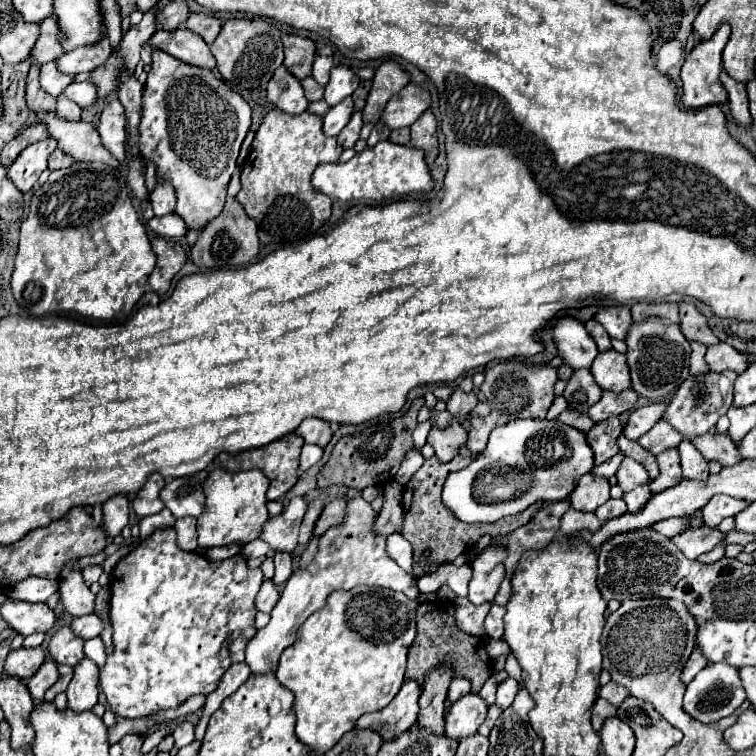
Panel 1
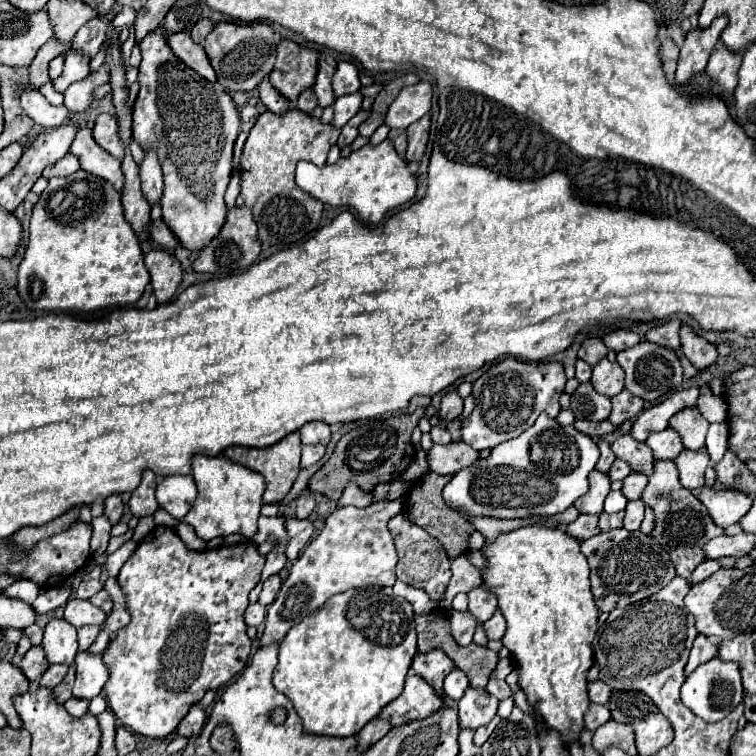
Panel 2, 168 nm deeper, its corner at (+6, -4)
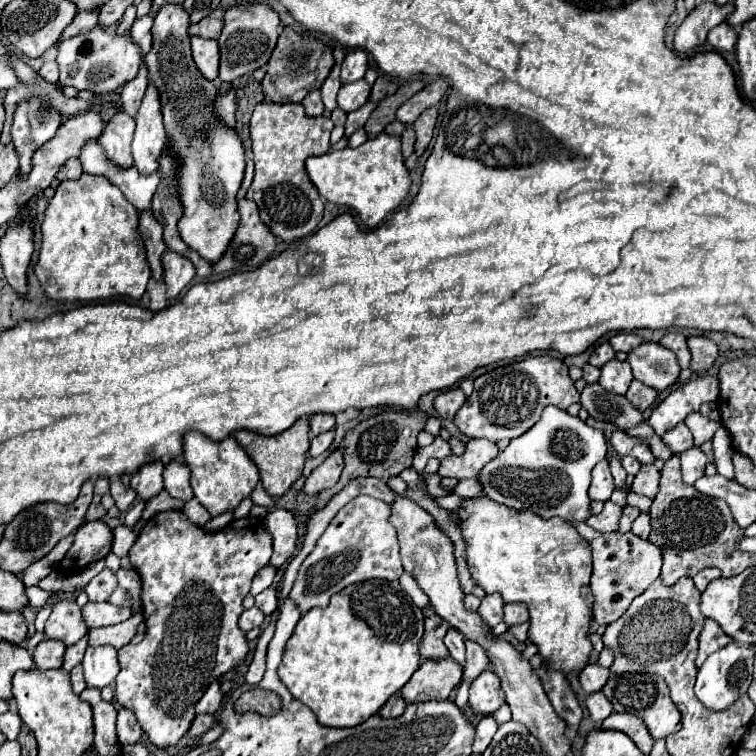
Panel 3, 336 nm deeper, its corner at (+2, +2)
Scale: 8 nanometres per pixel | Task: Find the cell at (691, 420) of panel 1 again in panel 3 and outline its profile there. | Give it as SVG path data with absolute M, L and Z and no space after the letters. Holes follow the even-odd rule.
M692 412L684 422L686 422L686 426L690 428L690 432L694 436L694 446L702 446L704 442L712 440L714 430L718 428L718 422L702 416L700 412Z

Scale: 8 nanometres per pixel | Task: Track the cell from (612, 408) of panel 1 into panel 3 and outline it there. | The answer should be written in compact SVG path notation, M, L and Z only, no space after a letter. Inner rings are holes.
M632 380L630 388L628 388L628 392L626 392L626 398L634 404L634 408L638 408L640 412L644 412L646 408L650 408L650 406L654 404L656 394L658 394L658 392L656 392L654 388L648 388L648 386L644 386L642 382Z

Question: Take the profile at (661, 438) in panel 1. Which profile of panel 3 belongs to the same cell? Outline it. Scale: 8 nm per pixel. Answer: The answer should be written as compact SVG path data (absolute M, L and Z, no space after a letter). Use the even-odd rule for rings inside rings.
M678 424L674 426L672 430L668 430L664 436L662 436L662 442L674 452L674 454L682 454L684 450L692 448L692 434L690 430L686 428L686 424Z

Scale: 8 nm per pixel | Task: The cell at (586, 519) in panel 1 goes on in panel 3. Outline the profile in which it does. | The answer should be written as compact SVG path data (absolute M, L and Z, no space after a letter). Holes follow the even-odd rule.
M608 500L608 502L604 502L604 510L598 516L590 516L590 520L586 520L586 524L598 532L614 532L614 530L618 530L620 514L622 514L622 506Z

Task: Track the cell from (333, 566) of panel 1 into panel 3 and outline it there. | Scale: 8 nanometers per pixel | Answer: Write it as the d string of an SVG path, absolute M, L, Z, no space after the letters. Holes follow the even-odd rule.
M358 496L348 502L328 524L326 532L318 538L314 550L306 556L298 570L298 578L288 594L298 610L304 614L316 606L328 606L330 596L344 590L346 586L370 578L386 578L398 580L402 576L402 562L400 562L400 548L398 548L398 534L396 528L390 524L392 506L370 498Z

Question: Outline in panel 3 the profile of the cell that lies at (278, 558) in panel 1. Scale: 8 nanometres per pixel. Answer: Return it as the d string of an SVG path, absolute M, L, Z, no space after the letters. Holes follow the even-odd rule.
M270 586L270 588L266 588L266 592L262 592L262 594L258 594L256 596L256 606L266 614L266 616L270 616L274 610L276 610L276 588L274 586Z

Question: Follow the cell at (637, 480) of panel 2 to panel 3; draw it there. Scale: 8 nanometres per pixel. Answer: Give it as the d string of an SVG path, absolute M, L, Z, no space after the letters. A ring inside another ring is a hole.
M654 464L640 466L638 474L634 476L632 490L636 494L642 494L646 498L654 498L658 494L658 482L660 482L660 470Z

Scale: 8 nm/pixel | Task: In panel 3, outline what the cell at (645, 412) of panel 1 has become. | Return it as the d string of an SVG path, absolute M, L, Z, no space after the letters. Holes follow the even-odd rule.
M714 374L696 376L690 382L680 384L672 394L668 394L650 414L648 424L654 428L658 436L676 424L684 422L684 418L692 412L698 412L700 404L718 400L718 378Z

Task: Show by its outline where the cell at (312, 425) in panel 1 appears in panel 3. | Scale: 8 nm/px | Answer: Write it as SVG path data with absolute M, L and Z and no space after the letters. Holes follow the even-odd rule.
M314 414L310 418L310 436L318 436L322 432L328 432L336 426L332 414Z

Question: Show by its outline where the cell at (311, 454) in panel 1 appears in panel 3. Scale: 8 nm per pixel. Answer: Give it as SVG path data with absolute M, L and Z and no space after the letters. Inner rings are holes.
M334 430L316 436L316 438L310 442L310 450L308 450L308 454L310 454L310 456L320 456L324 450L330 448L332 440L334 440Z

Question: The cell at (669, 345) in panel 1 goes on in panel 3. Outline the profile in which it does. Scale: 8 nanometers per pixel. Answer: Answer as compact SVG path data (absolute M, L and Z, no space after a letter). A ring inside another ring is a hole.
M642 342L638 348L628 352L634 378L642 384L662 392L678 380L680 364L674 352L656 342Z

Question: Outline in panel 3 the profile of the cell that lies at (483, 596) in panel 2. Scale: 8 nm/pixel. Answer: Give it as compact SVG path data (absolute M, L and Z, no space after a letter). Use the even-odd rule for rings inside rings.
M486 594L482 598L482 604L478 608L478 614L482 616L482 620L486 620L488 626L496 626L498 622L502 622L502 596L498 594Z

